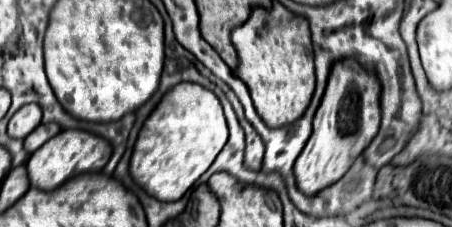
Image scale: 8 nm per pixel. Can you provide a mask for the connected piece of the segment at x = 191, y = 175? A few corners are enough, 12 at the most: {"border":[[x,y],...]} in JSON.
{"border":[[177,84],[143,124],[129,172],[177,202],[227,136],[217,96]]}

